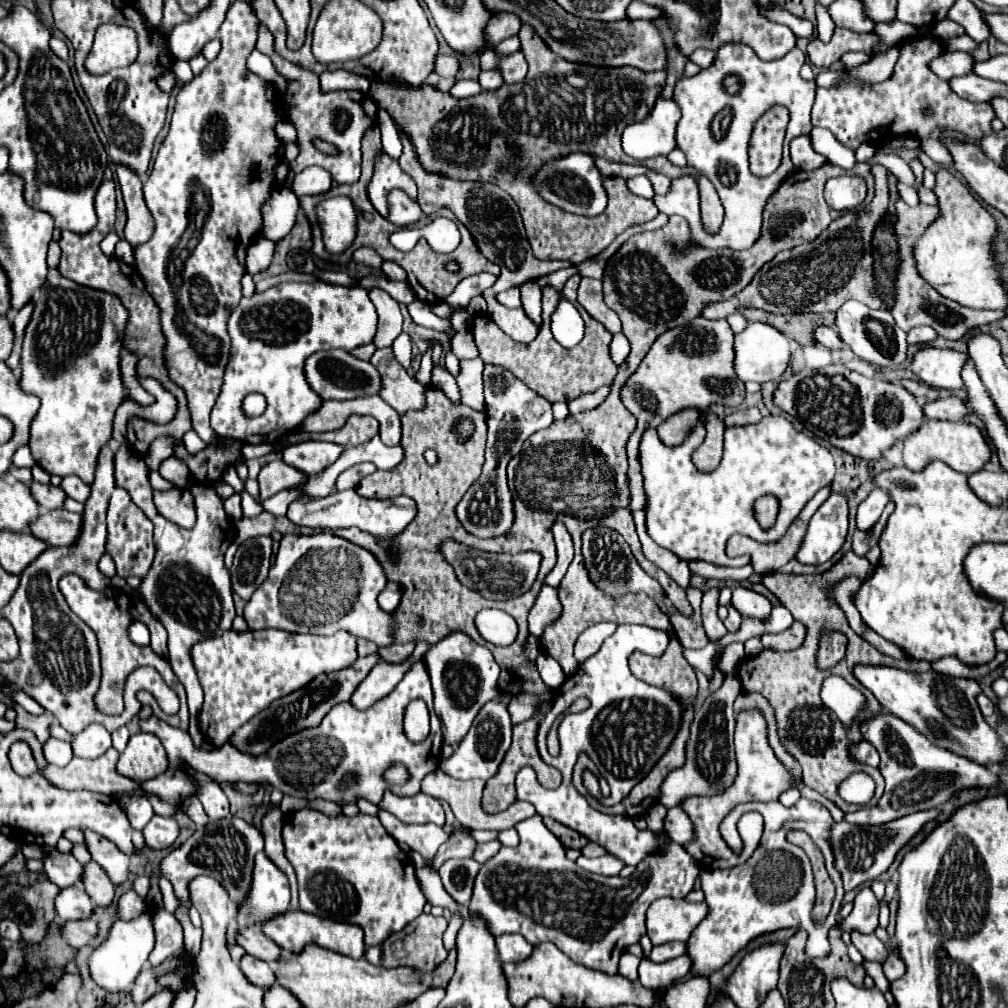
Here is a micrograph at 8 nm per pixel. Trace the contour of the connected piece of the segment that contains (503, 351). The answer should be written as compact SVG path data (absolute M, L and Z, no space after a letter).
M573 275L565 281L563 289L557 291L547 285L542 289L542 324L539 335L531 343L519 343L513 341L509 335L505 335L489 317L475 317L471 331L475 335L475 343L480 352L480 358L486 364L500 366L511 371L517 379L521 379L527 387L537 391L541 397L545 397L550 403L573 401L585 393L593 393L603 385L611 385L615 379L617 365L613 363L609 352L611 333L595 321L582 307L581 317L585 323L583 342L576 347L567 349L562 347L551 333L551 315L559 305L559 297L571 301L575 309L579 311L581 305L577 303L577 289L581 277Z

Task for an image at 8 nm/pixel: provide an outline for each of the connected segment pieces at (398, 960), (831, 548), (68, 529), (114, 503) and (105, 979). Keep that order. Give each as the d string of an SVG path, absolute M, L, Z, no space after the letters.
M421 913L409 927L405 927L403 931L389 935L385 939L385 943L381 945L383 949L383 967L413 967L417 969L421 975L431 973L439 963L443 963L447 959L447 951L443 947L443 933L447 929L447 919L445 917L435 917L431 913Z
M831 493L829 499L811 517L797 559L805 565L821 565L829 561L843 547L847 527L847 497L843 493Z
M65 509L43 513L35 523L31 523L31 533L43 539L49 545L71 545L79 537L83 527L83 517L77 513L69 513Z
M115 487L111 501L109 501L109 513L107 513L107 545L105 551L113 557L117 565L117 575L121 577L145 577L153 557L155 557L155 545L153 545L153 523L147 519L147 515L131 501L127 489Z
M143 913L141 917L137 917L133 921L117 921L111 929L109 939L101 947L97 947L89 957L91 975L101 987L105 987L113 993L125 991L133 985L135 977L143 969L143 963L147 961L153 947L155 947L155 933L151 927L151 913Z

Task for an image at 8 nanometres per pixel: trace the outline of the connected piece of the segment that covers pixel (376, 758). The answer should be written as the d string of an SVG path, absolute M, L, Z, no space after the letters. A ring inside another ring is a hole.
M423 661L413 663L413 667L405 673L401 683L385 699L377 701L373 707L359 711L355 707L346 707L346 702L337 703L335 707L331 707L329 715L323 717L319 727L309 727L307 731L299 731L295 735L287 735L287 739L279 739L279 743L271 745L271 751L267 751L267 755L247 755L245 751L231 747L231 741L227 741L223 747L215 751L197 749L187 731L179 731L179 727L171 727L155 715L151 715L149 719L139 719L137 725L139 731L153 733L161 739L171 763L187 761L193 769L209 775L217 783L225 783L231 779L263 781L285 795L295 795L305 799L327 799L337 805L355 803L361 797L377 805L385 793L385 781L381 773L385 771L383 767L387 763L401 761L411 769L411 781L407 785L389 787L399 797L411 797L419 793L423 777L435 771L439 765L443 741L441 741L441 721L435 719L435 715L431 719L429 739L421 743L405 741L403 711L407 703L413 699L423 699L433 715L433 691ZM347 771L359 775L359 785L349 789L339 789L337 783L341 775Z

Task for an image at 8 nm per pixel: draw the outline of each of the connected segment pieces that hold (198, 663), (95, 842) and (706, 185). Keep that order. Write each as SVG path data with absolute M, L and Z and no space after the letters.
M279 629L243 631L243 633L225 631L221 637L213 637L213 639L197 643L191 655L193 655L193 663L197 669L201 687L205 691L205 701L199 711L199 729L207 739L211 739L211 743L215 743L215 747L223 745L239 727L243 727L243 723L247 723L259 711L269 707L275 699L281 699L305 687L317 675L327 675L331 671L345 669L357 659L355 637L351 637L345 631L339 631L331 637L319 637L319 635L297 635L297 633L287 633Z
M85 831L87 837L87 849L93 857L93 861L97 861L105 873L109 875L109 879L115 885L121 885L129 879L129 855L125 855L123 851L119 851L119 847L111 841L107 841L105 837L99 837L93 831Z
M705 177L699 179L699 191L701 191L701 219L703 219L703 225L711 233L717 233L717 229L723 223L723 207L721 207L721 201L717 197L717 191L715 191L713 183Z

